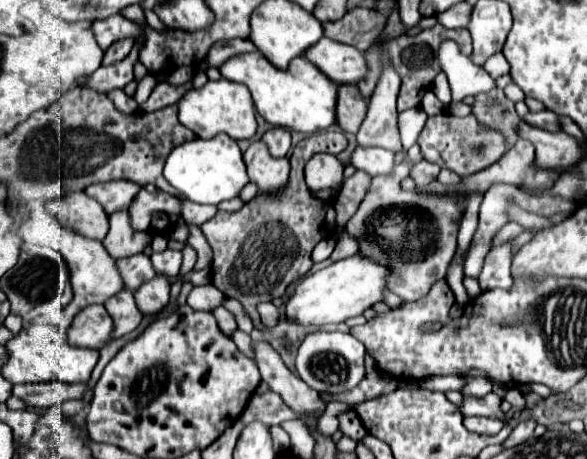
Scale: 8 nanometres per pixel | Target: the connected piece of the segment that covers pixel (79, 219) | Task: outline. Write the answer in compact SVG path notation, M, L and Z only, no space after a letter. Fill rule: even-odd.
M71 191L59 199L49 201L47 211L53 213L63 225L73 227L81 235L89 239L103 241L103 237L109 231L107 213L95 199L85 195L83 191Z

